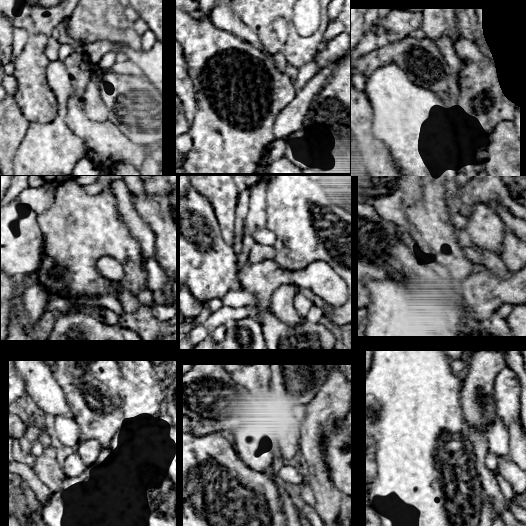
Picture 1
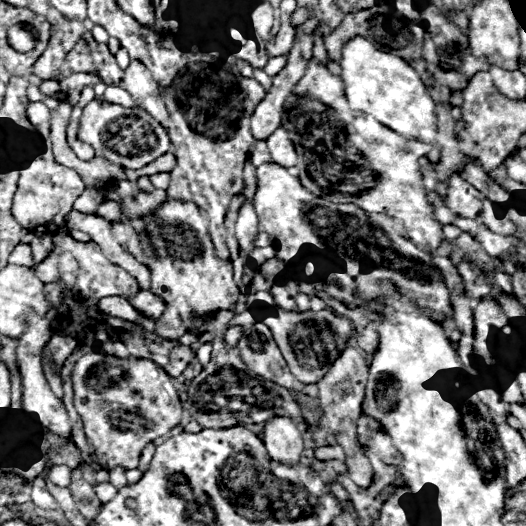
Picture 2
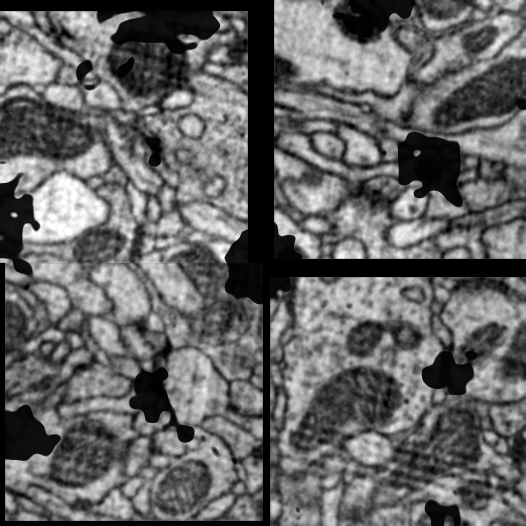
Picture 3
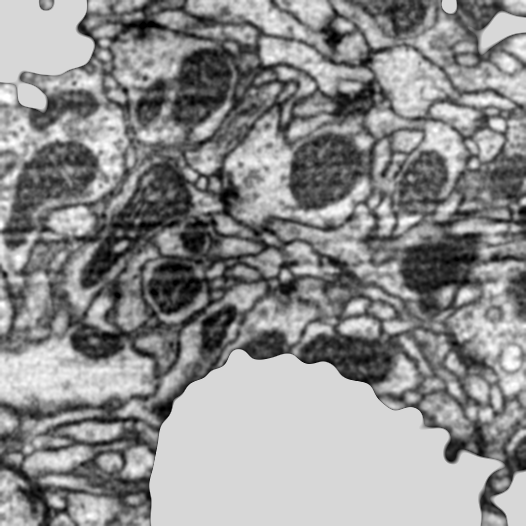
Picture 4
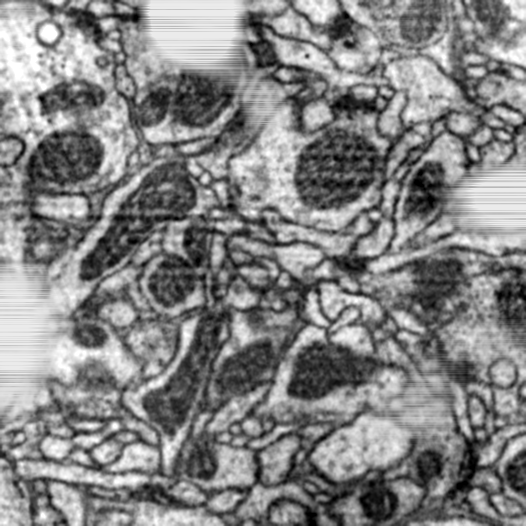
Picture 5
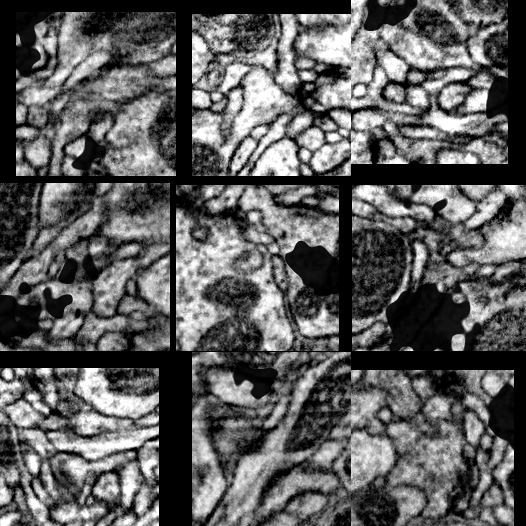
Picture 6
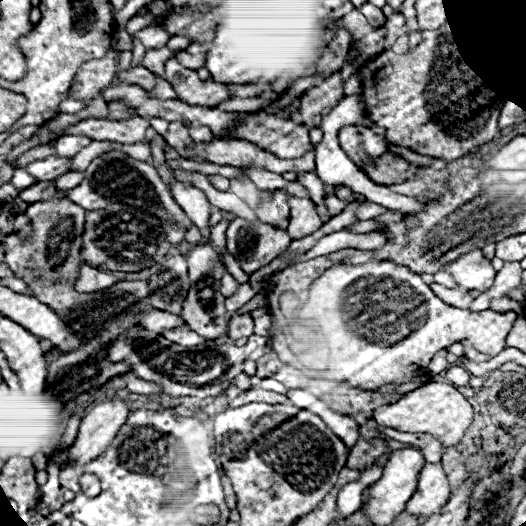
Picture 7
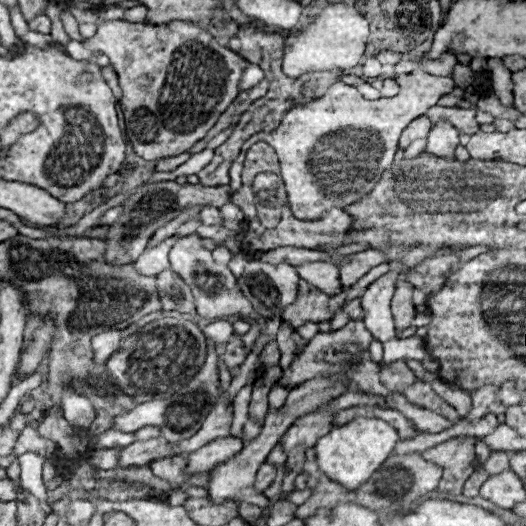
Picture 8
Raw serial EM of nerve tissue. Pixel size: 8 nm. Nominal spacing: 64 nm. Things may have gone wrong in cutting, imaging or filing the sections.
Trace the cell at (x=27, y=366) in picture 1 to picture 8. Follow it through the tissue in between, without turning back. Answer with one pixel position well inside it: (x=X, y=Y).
(x=268, y=5)

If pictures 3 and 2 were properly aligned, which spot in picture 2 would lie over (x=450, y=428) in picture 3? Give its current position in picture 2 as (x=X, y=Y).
(x=220, y=395)

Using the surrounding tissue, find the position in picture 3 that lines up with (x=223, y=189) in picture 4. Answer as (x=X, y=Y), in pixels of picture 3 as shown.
(x=515, y=458)

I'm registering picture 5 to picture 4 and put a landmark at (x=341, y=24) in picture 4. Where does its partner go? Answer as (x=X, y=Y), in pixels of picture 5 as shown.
(x=353, y=28)

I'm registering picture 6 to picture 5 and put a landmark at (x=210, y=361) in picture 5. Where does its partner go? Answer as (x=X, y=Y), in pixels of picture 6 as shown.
(x=34, y=196)

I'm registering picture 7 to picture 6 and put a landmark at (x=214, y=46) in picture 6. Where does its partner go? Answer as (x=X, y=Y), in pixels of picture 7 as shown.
(x=476, y=402)

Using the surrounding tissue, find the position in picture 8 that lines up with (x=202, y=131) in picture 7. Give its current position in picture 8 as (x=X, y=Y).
(x=281, y=407)

